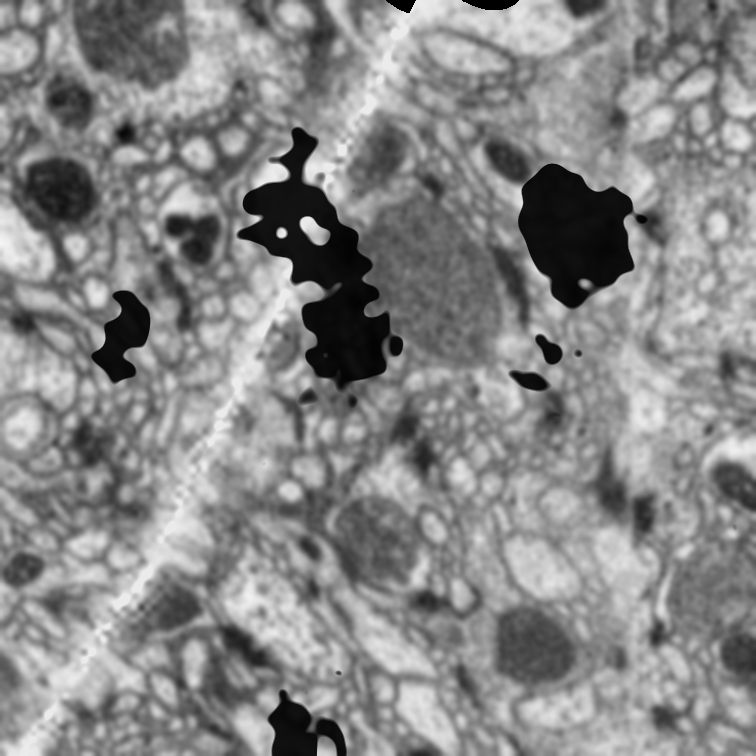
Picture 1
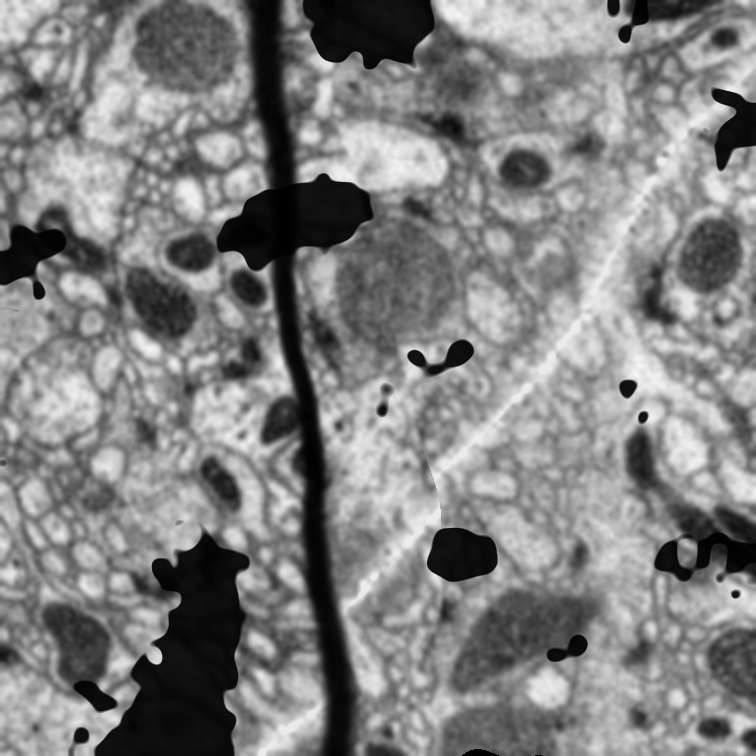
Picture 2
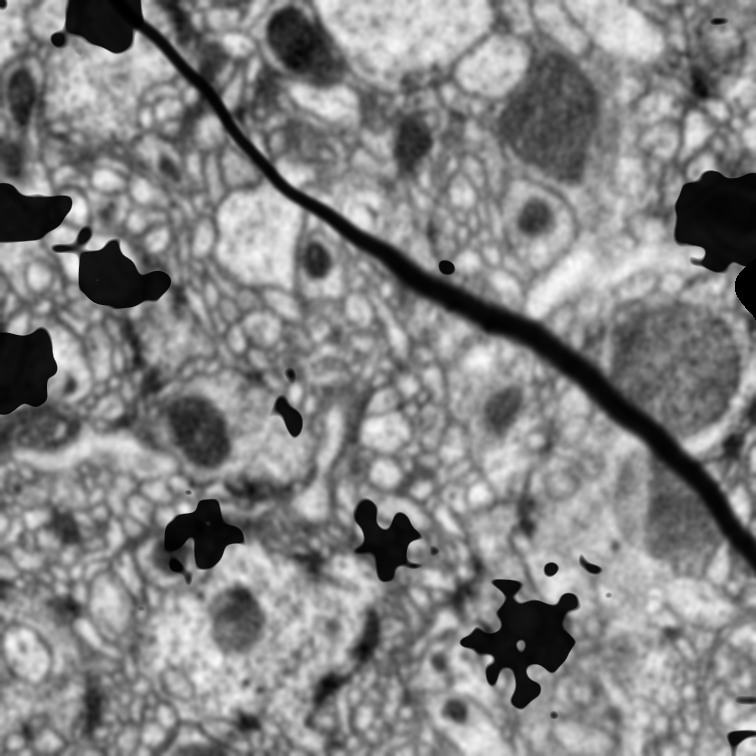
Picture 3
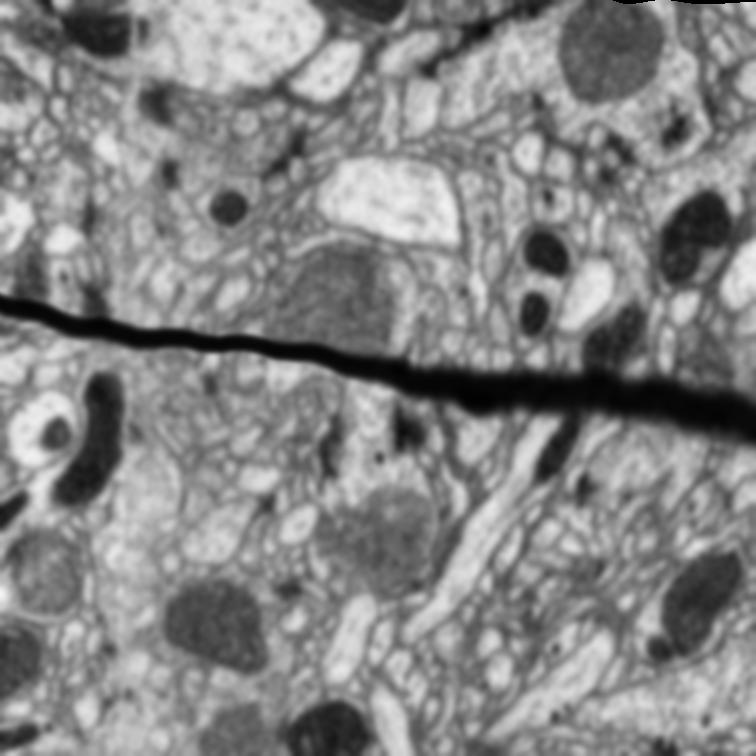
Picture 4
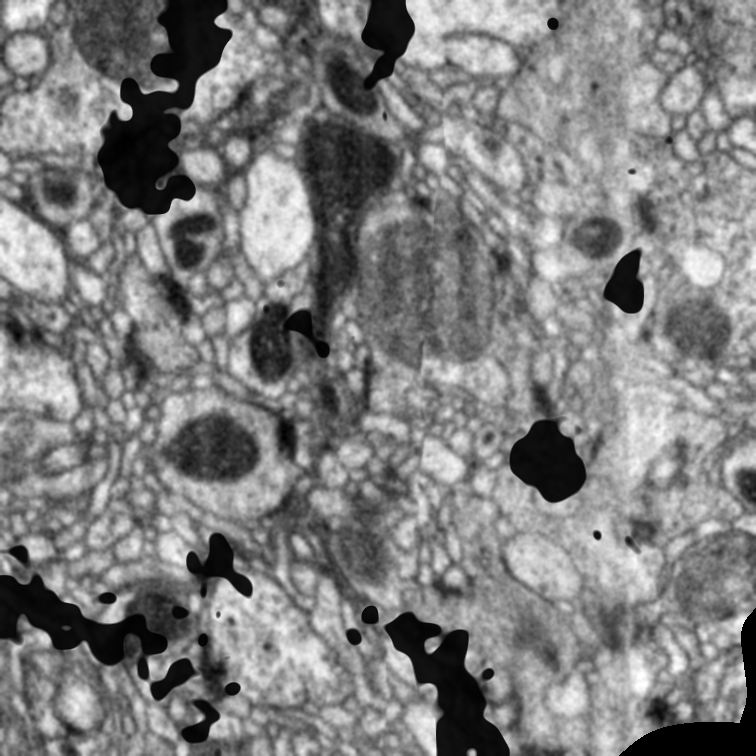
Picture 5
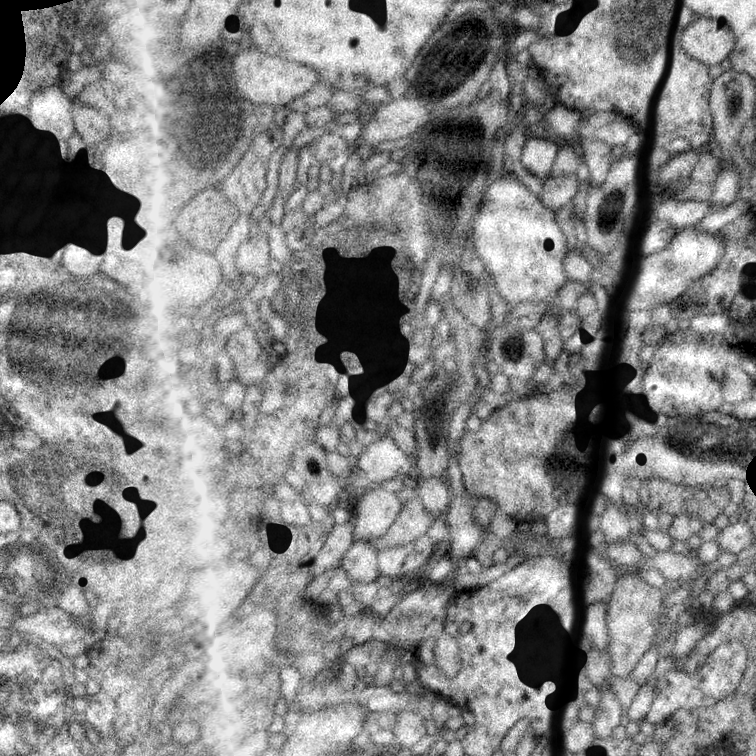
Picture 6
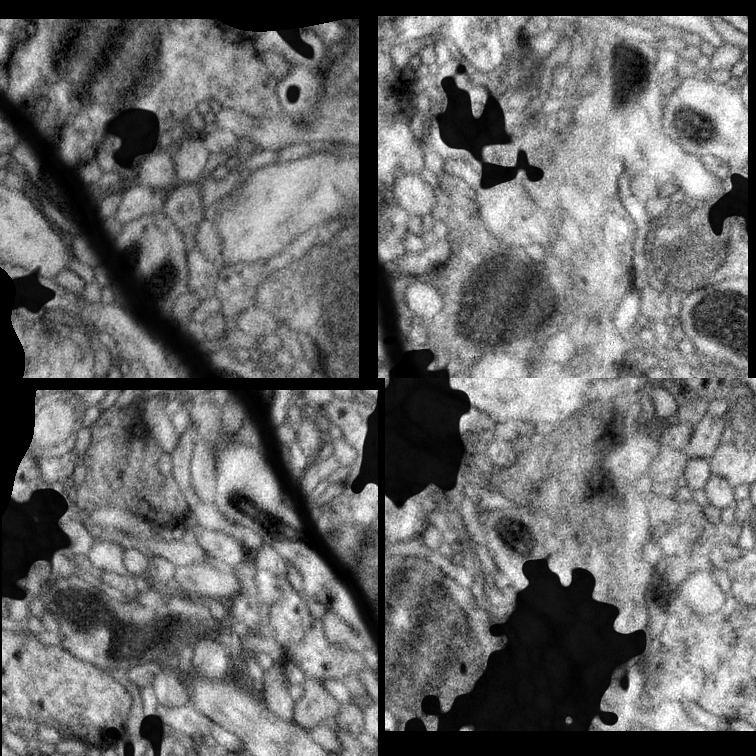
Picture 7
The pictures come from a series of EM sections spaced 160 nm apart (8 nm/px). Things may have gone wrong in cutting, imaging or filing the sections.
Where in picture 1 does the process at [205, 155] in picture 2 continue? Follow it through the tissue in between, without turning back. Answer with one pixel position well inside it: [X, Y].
[199, 153]

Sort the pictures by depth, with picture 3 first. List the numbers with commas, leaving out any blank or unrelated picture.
3, 6, 5, 1, 7, 4, 2

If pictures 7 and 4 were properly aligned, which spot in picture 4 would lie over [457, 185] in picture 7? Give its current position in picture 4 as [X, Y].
[271, 510]

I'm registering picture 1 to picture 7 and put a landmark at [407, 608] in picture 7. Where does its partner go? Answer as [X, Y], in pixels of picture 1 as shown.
[417, 240]

